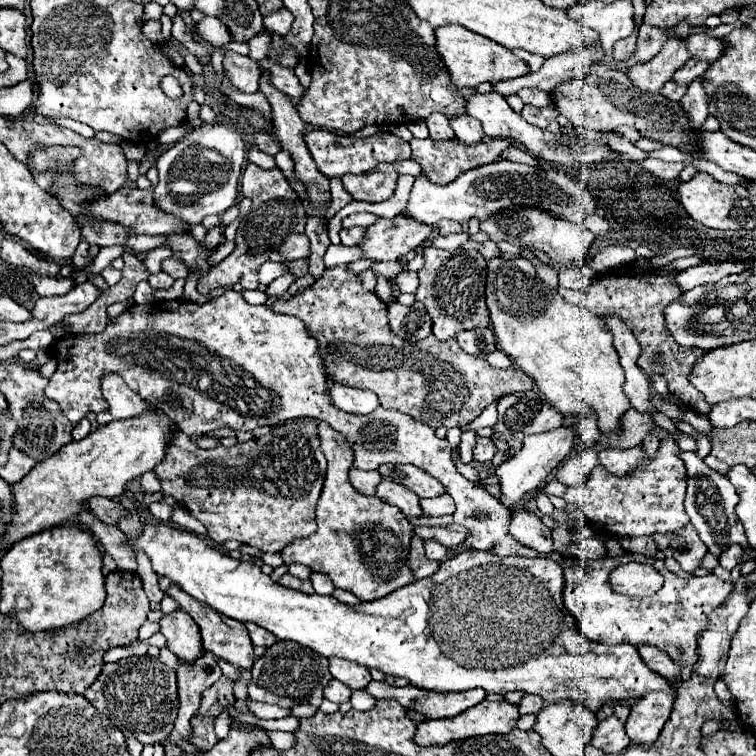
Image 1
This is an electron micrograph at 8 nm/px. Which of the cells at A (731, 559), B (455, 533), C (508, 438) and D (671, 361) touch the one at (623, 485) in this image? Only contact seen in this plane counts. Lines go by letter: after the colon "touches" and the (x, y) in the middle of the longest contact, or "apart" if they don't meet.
A: apart
B: apart
C: apart
D: apart

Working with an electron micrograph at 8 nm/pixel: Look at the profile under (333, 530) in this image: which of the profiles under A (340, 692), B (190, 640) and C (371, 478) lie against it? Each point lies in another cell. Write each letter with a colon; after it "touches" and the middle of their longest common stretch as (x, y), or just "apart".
A: apart
B: apart
C: touches (355, 488)

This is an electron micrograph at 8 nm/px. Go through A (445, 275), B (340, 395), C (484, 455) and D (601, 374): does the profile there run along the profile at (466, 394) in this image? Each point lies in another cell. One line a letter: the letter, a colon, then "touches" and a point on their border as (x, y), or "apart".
A: touches (440, 339)
B: touches (358, 388)
C: apart
D: touches (524, 373)

